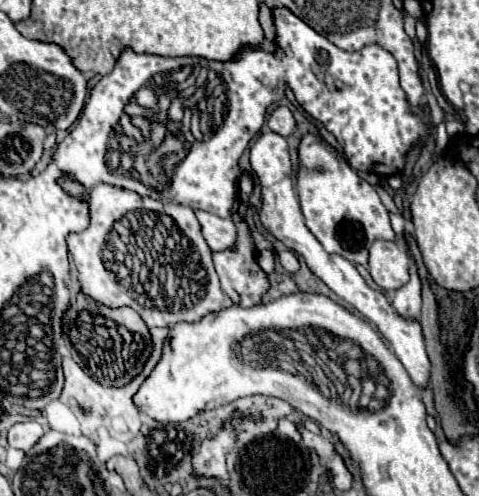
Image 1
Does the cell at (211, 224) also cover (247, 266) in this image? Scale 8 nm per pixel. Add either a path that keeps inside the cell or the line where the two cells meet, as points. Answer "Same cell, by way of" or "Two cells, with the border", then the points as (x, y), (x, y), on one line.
Two cells, with the border (213, 252), (224, 251), (226, 248), (231, 248), (235, 244), (237, 228), (233, 223), (233, 219)

